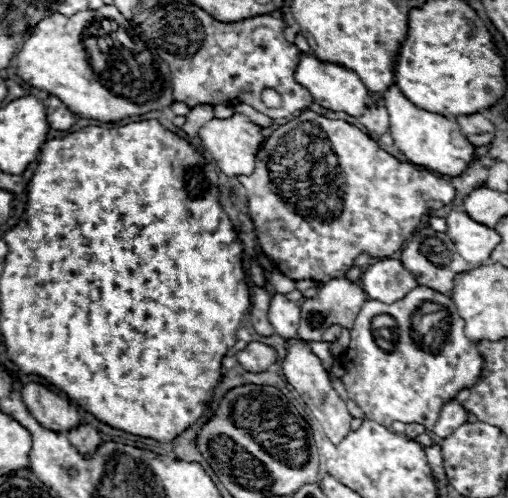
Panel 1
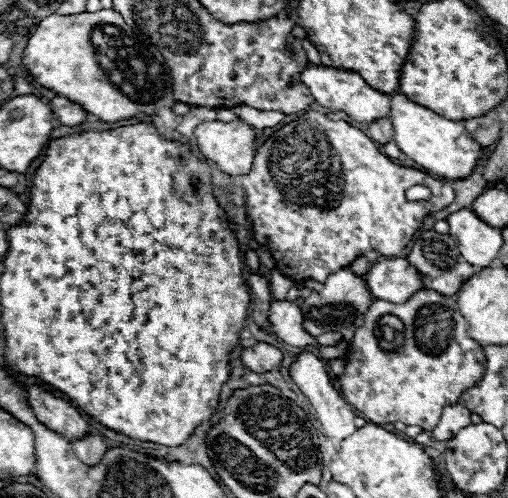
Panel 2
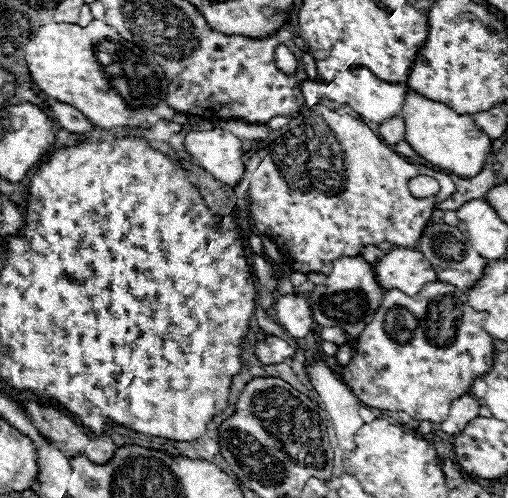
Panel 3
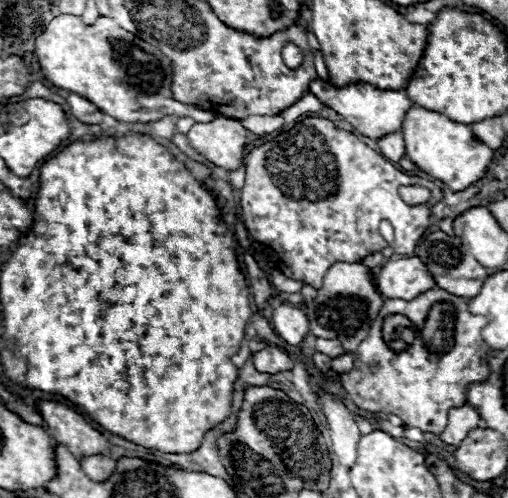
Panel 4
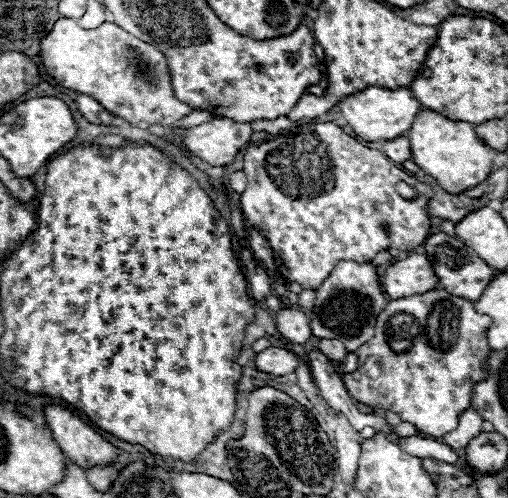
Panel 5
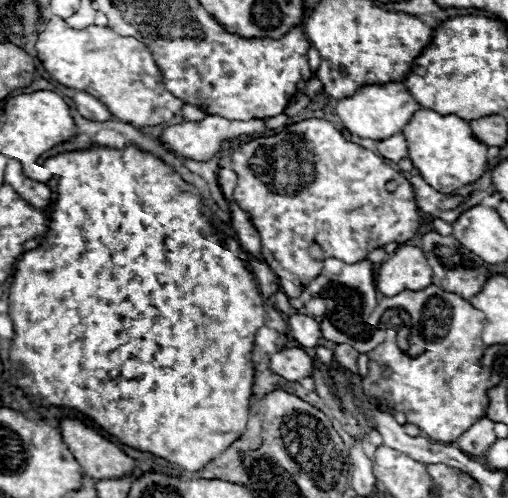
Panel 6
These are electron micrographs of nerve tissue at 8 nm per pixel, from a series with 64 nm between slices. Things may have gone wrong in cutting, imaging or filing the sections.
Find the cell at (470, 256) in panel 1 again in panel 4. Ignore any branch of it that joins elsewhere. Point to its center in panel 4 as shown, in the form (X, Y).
(479, 232)

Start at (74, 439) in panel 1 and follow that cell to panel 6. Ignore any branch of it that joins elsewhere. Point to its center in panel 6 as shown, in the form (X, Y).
(113, 492)

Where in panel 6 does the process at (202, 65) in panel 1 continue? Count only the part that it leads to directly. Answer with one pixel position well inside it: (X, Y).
(236, 79)

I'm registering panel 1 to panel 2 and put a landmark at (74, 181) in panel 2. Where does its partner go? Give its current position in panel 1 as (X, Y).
(74, 181)

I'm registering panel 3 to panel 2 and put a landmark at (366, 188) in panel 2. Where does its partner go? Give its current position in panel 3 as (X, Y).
(372, 180)

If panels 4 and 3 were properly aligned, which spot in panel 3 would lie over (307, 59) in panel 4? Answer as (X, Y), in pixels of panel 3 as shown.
(301, 67)

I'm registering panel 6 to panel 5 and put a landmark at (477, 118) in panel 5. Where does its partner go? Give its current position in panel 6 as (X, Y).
(467, 114)

